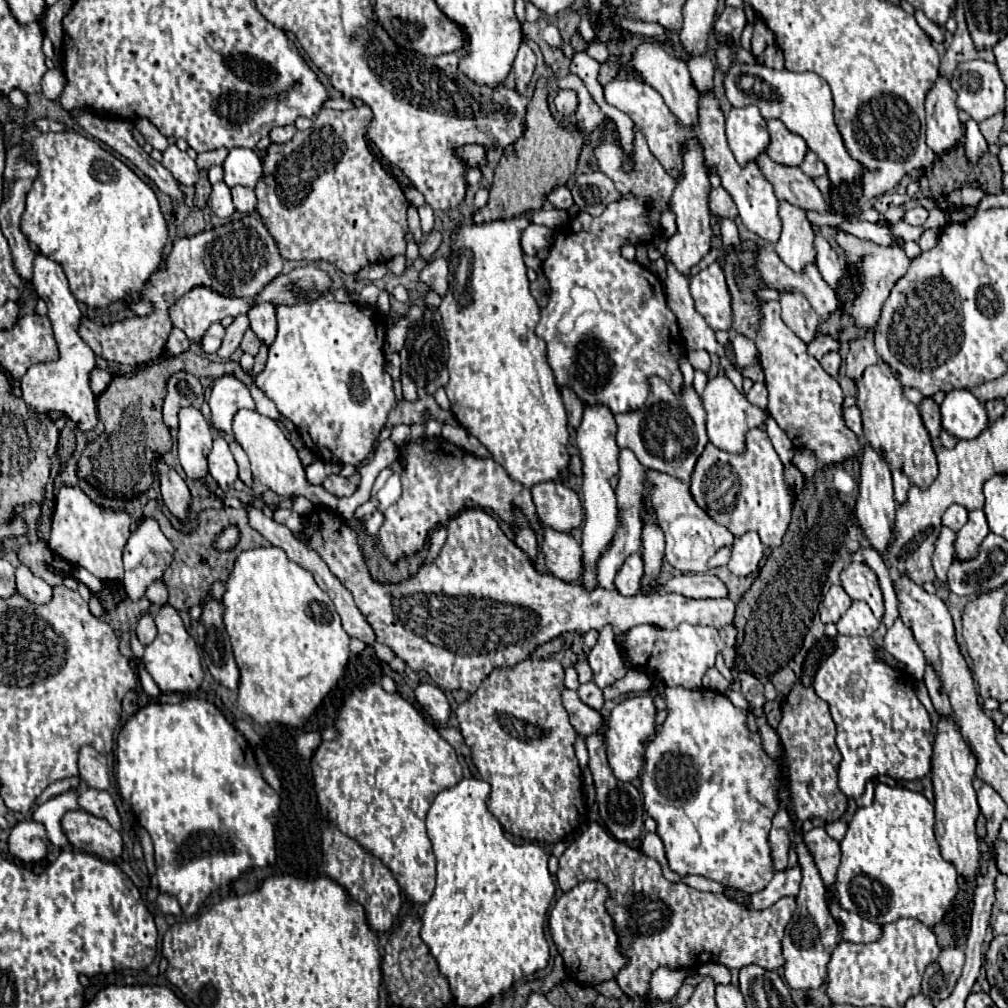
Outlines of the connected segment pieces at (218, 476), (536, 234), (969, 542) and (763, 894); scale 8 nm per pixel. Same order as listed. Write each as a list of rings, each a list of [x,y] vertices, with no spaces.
[[[223,437],[213,441],[213,449],[209,453],[209,473],[211,477],[225,489],[233,481],[237,481],[237,463],[229,451],[229,445]]]
[[[531,223],[531,225],[523,231],[521,247],[523,247],[523,253],[525,253],[525,255],[535,257],[541,249],[551,247],[551,241],[553,241],[553,231],[551,231],[549,227]]]
[[[981,509],[969,512],[967,523],[957,531],[955,547],[955,559],[973,559],[977,555],[977,547],[981,545],[981,539],[989,535],[989,527],[985,521],[985,513]]]
[[[801,865],[787,867],[783,871],[777,871],[773,875],[771,883],[763,891],[749,895],[745,899],[745,903],[739,903],[739,901],[735,901],[735,903],[749,909],[749,911],[763,911],[765,907],[771,907],[773,903],[777,903],[785,895],[797,897],[799,885],[801,885]]]

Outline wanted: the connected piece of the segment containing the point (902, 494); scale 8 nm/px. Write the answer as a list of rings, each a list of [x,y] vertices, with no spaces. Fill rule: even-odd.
[[[893,469],[893,487],[895,487],[897,503],[903,503],[907,499],[907,491],[911,487],[911,483],[909,483],[909,479],[907,479],[907,475],[903,471]]]

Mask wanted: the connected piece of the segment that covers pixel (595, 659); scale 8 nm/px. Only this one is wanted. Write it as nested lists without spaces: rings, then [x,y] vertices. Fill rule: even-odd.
[[[603,627],[601,629],[599,641],[589,653],[589,665],[591,665],[593,673],[595,673],[593,681],[601,689],[615,683],[617,679],[621,679],[627,673],[629,667],[627,667],[627,663],[625,663],[625,659],[621,655],[621,651],[617,649],[613,627]]]

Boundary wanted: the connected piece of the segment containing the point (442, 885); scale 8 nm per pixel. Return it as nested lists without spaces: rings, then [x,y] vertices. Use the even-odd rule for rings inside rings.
[[[461,779],[457,785],[443,789],[427,813],[427,835],[437,859],[437,885],[423,909],[421,939],[437,959],[439,971],[449,979],[451,993],[461,1007],[487,1003],[523,975],[547,967],[549,959],[543,923],[557,888],[547,869],[549,853],[537,843],[515,845],[505,837],[501,823],[485,805],[489,791],[489,783],[481,779]]]

